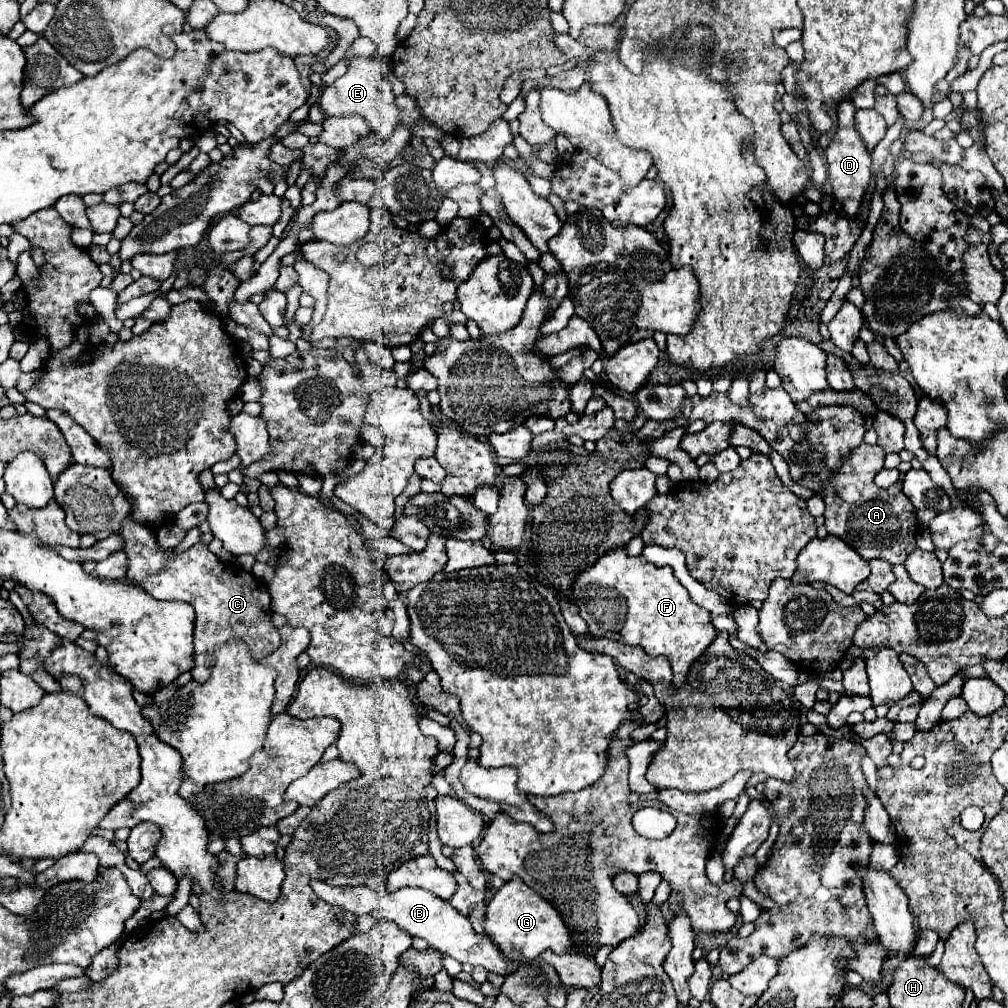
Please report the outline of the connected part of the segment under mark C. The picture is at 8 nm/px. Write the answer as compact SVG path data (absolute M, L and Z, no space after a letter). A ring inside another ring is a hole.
M131 517L125 521L119 533L125 539L125 553L129 557L127 577L143 587L149 595L169 601L185 601L195 609L195 667L191 675L195 681L205 681L209 677L211 653L217 643L229 641L233 637L245 637L249 641L253 657L261 659L279 645L279 633L271 623L271 597L261 579L241 567L231 567L215 557L205 543L195 543L193 547L177 553L175 549L163 549L149 527L135 523Z

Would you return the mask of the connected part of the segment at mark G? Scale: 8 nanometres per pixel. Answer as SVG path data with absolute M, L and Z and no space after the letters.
M517 875L509 879L489 901L483 927L487 935L491 935L493 941L501 947L501 951L513 961L535 963L547 949L551 949L553 953L575 953L575 945L571 943L571 931L563 923L559 911L529 885L525 885Z

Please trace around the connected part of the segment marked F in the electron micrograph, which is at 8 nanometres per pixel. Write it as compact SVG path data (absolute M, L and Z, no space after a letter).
M613 549L597 565L581 573L573 585L573 601L587 621L591 635L625 645L639 645L649 655L665 655L673 669L673 685L687 683L691 665L715 641L717 631L705 609L689 603L689 593L675 579L673 569L643 563L643 557L627 557L625 549Z

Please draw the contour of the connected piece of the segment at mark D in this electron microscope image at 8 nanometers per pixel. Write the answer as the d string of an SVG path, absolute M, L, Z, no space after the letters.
M843 101L837 107L837 133L833 135L829 147L825 149L827 173L829 173L829 183L833 187L833 197L841 203L847 215L855 215L859 211L863 195L871 181L871 153L867 151L861 135L855 129L853 115L855 115L855 105L851 101Z

